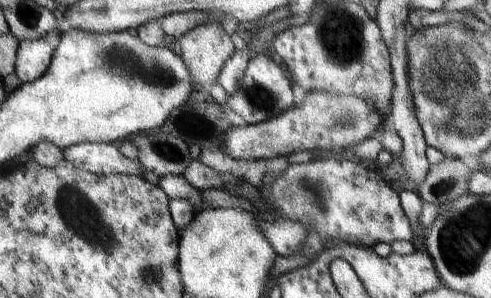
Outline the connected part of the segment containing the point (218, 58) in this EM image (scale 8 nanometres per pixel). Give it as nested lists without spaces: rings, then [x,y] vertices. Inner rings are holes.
[[[204,24],[193,28],[176,41],[181,47],[180,58],[192,73],[192,79],[208,88],[220,76],[223,64],[235,47],[221,24]]]

